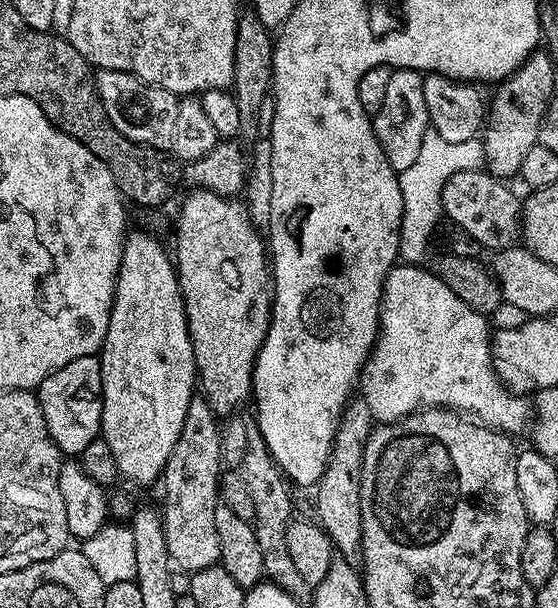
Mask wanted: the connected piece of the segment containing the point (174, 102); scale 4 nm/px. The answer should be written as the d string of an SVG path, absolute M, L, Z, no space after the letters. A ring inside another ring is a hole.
M99 69L94 72L94 77L101 105L105 105L109 121L113 121L113 125L121 134L135 143L143 143L146 147L156 147L159 151L170 152L180 96L160 87L152 87L150 83L142 83L136 75L124 71Z

